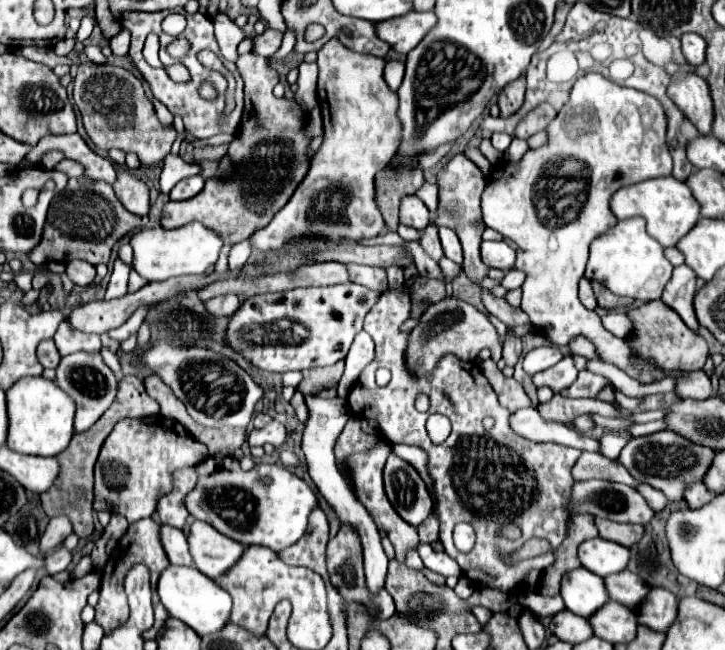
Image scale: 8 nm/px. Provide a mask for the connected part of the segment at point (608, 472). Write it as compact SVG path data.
M583 452L577 460L577 466L573 466L573 478L577 480L609 480L609 482L621 482L629 486L639 486L641 482L631 476L631 472L621 462L611 462L599 454Z

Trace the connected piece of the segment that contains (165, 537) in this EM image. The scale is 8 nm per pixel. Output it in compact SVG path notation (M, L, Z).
M163 526L161 528L161 542L165 546L165 552L167 552L171 564L193 566L193 558L189 554L187 536L183 534L183 530L177 530L173 526Z

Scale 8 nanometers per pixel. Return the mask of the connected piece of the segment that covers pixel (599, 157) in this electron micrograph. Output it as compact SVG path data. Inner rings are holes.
M589 72L575 82L569 102L559 110L557 118L547 126L547 132L549 132L547 146L529 150L517 164L499 162L493 166L491 180L481 200L485 226L501 232L505 238L513 240L519 246L515 268L527 272L527 278L521 286L523 288L521 310L529 316L531 324L537 326L537 330L557 346L567 346L569 340L577 334L587 336L595 344L597 354L601 356L603 362L615 364L641 384L657 382L663 376L683 376L683 372L665 374L651 362L635 360L629 346L625 346L621 338L607 332L601 326L597 312L587 310L577 296L577 282L581 280L589 258L589 244L617 224L617 218L609 208L611 196L623 186L637 184L649 178L669 176L673 170L673 160L667 148L667 118L661 102L645 92L613 84L601 74Z

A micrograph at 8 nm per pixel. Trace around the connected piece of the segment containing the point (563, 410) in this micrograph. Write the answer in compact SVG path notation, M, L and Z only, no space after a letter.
M555 392L549 402L539 404L537 410L539 410L539 414L541 414L545 420L555 420L555 422L563 422L563 424L571 424L575 416L587 414L587 412L597 412L597 414L607 416L607 418L625 418L619 408L613 408L613 406L607 404L607 402L591 400L591 398L575 400L575 398L563 396L563 394L559 394L559 392Z

